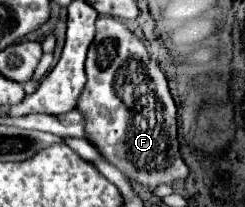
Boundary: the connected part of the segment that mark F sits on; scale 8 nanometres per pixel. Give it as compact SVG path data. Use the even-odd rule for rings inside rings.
M97 18L97 32L89 46L87 60L85 60L85 72L87 72L87 86L77 102L77 108L83 112L87 124L87 134L95 142L95 148L111 162L115 164L127 178L143 184L145 188L153 190L161 184L171 186L175 180L185 180L189 174L189 168L185 166L179 144L177 144L177 108L169 94L167 78L161 72L159 64L151 64L149 52L145 44L131 34L131 30L115 20L115 18Z

